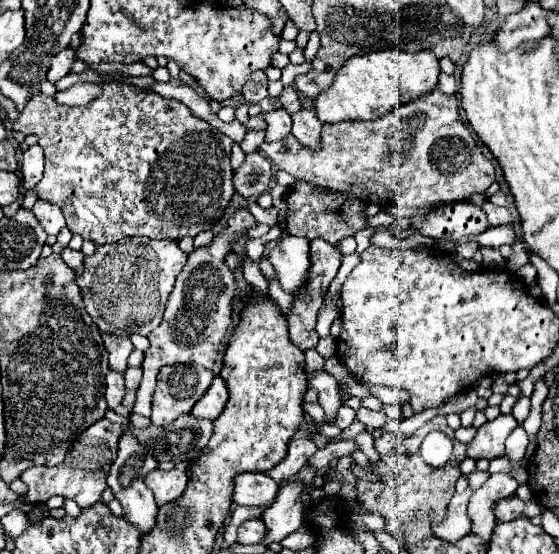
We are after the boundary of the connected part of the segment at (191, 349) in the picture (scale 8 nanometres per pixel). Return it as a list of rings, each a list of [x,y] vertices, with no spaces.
[[[240,208],[228,220],[228,226],[212,240],[212,244],[188,254],[188,262],[178,274],[174,290],[166,302],[164,318],[160,326],[148,334],[150,348],[144,352],[144,362],[142,362],[144,378],[138,388],[132,412],[150,416],[150,400],[160,366],[188,364],[188,362],[202,364],[208,370],[214,366],[216,354],[222,350],[226,330],[232,322],[232,298],[236,294],[234,274],[230,272],[228,266],[224,266],[224,256],[232,252],[232,242],[242,238],[246,230],[254,224],[256,220],[252,218],[252,214],[246,208]]]

